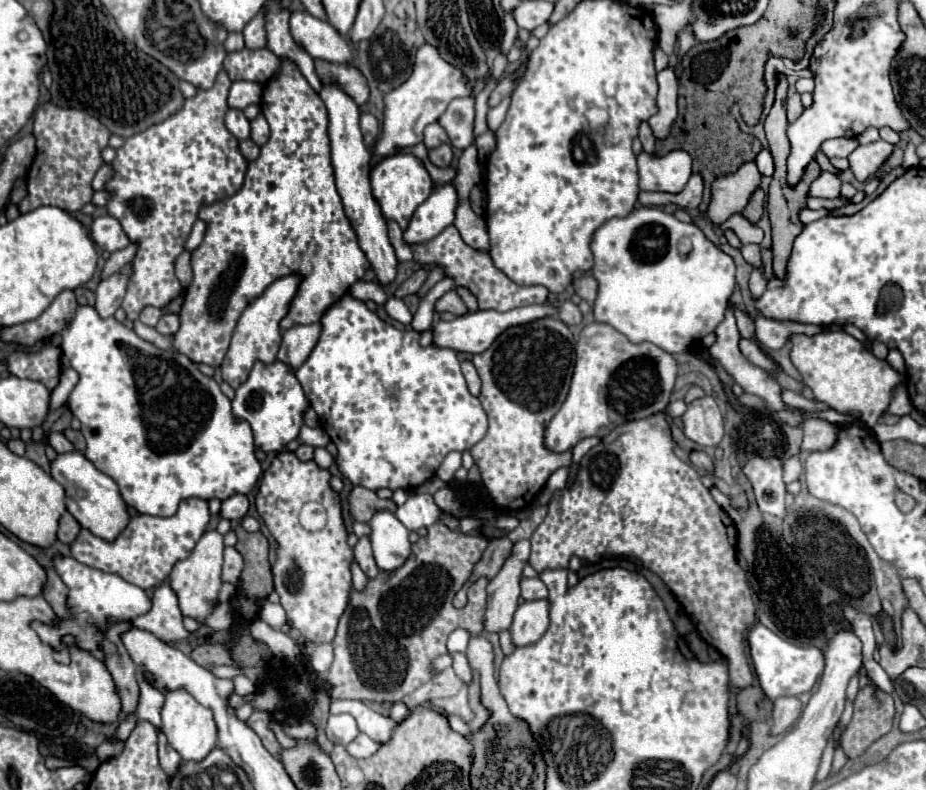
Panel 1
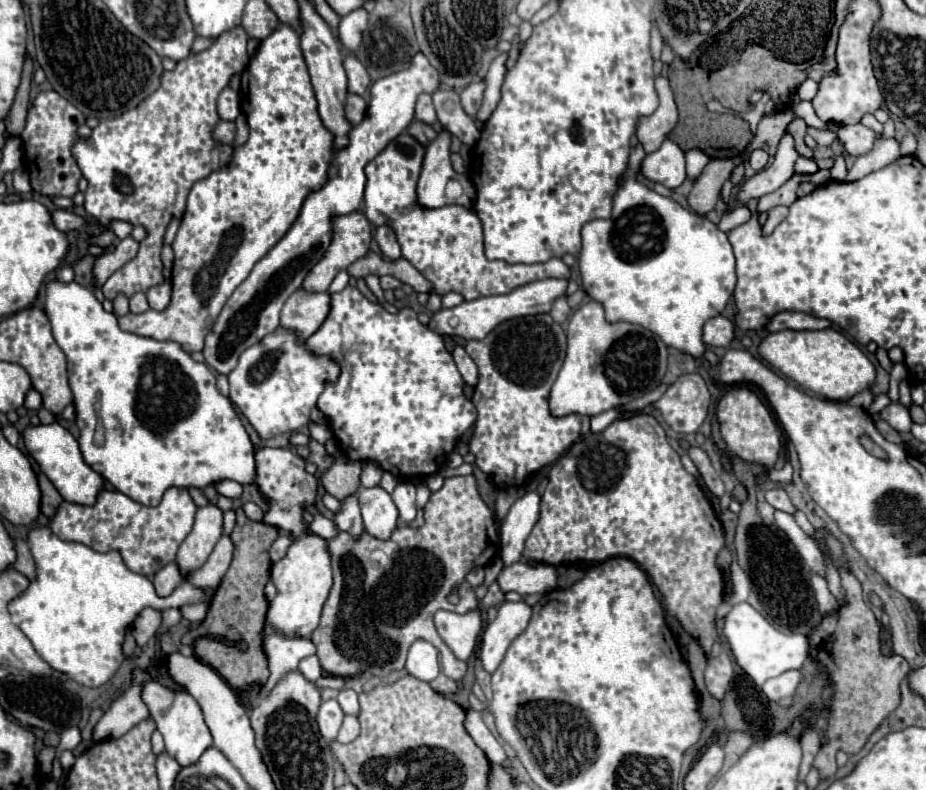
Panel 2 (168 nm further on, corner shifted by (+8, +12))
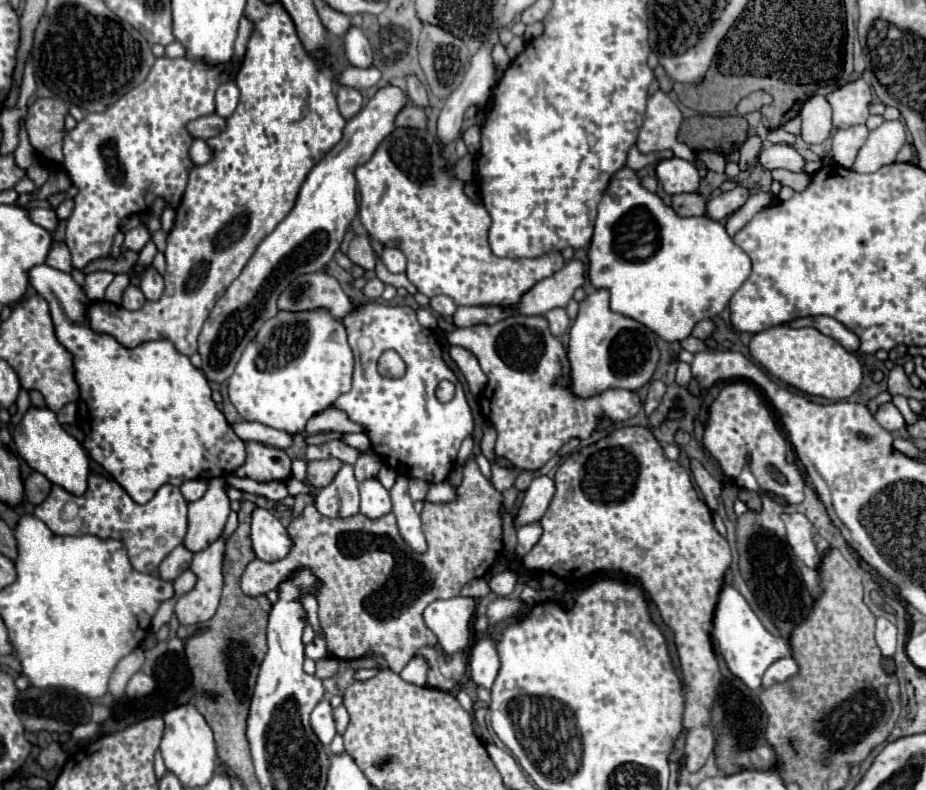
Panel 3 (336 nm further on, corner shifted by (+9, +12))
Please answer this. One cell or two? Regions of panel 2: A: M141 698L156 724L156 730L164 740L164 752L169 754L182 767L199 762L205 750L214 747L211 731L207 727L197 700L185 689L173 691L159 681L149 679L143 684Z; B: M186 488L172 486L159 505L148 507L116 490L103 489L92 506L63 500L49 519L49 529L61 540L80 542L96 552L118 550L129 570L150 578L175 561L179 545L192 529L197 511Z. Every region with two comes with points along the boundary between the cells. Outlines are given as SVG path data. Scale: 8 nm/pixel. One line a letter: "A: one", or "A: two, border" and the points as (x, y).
A: one
B: one

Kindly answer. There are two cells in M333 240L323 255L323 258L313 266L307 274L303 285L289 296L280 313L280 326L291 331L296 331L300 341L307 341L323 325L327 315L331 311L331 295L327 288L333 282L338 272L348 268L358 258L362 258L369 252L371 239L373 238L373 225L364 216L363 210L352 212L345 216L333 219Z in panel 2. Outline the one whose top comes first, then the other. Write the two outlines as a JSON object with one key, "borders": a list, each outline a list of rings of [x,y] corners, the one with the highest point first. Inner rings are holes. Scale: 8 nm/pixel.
{"borders":[[[[363,210],[352,212],[345,216],[333,219],[333,240],[323,255],[323,258],[313,266],[303,281],[302,288],[310,292],[326,292],[338,272],[348,268],[358,258],[362,258],[369,252],[371,239],[373,238],[373,225],[364,216]]],[[[301,287],[285,301],[280,313],[280,326],[296,331],[300,341],[307,341],[323,325],[330,311],[329,292],[310,292]]]]}

